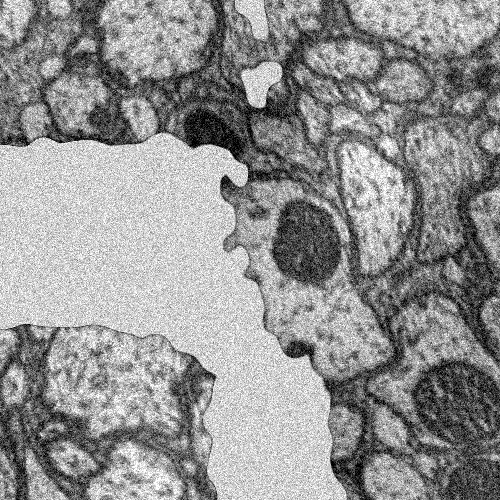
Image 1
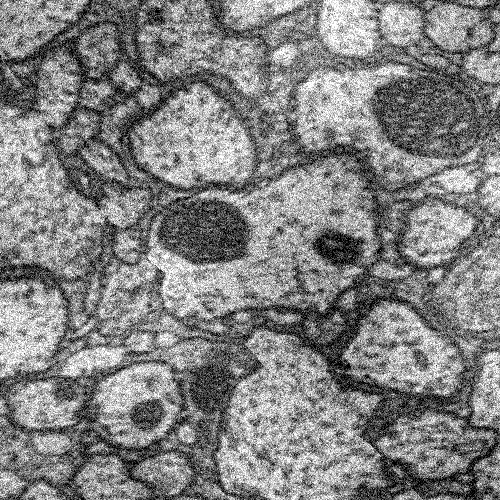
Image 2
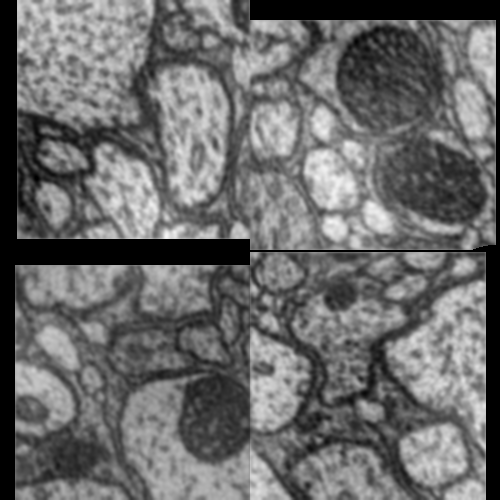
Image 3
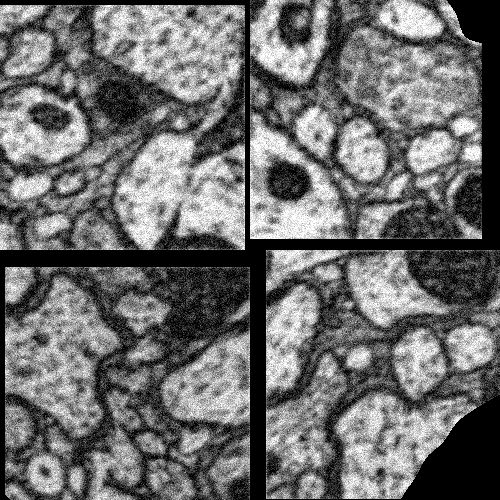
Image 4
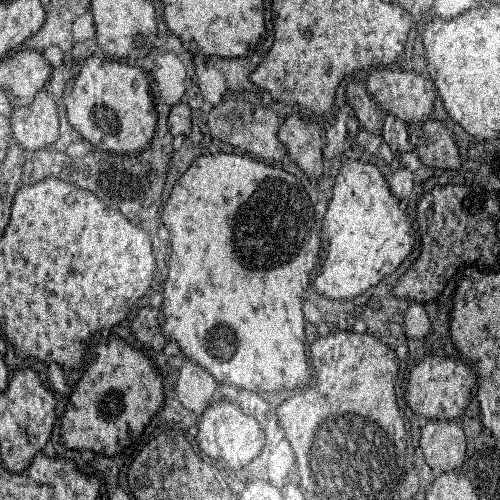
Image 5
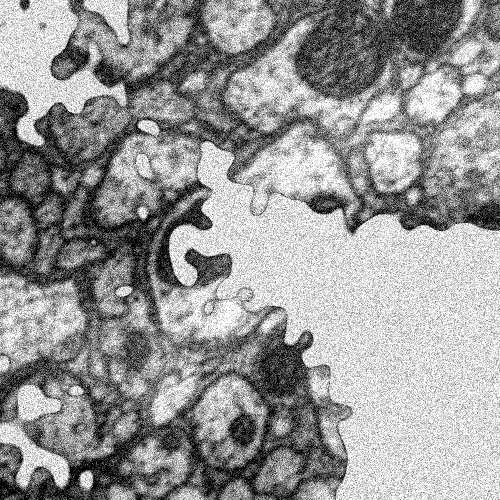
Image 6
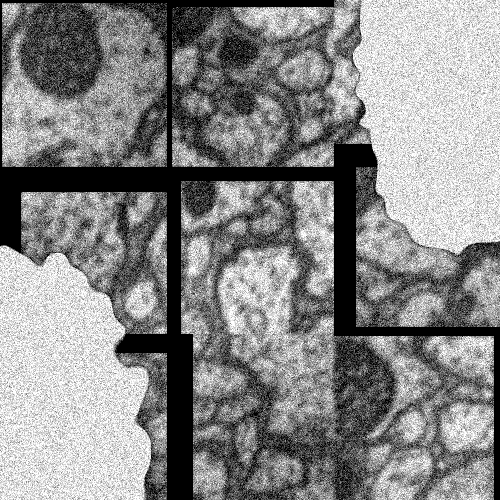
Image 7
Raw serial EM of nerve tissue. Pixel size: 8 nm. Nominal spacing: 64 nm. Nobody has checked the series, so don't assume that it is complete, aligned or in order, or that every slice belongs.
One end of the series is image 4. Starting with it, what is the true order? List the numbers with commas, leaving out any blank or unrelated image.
4, 5, 3, 7, 2, 6, 1

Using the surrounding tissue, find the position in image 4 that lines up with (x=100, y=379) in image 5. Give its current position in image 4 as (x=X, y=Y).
(x=270, y=20)

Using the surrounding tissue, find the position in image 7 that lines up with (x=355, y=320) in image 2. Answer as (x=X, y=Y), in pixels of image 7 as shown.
(x=251, y=239)

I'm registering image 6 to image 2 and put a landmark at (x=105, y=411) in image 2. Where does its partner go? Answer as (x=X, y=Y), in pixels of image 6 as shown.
(x=210, y=443)

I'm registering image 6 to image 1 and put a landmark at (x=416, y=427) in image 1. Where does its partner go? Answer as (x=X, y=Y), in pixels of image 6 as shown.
(x=376, y=88)

